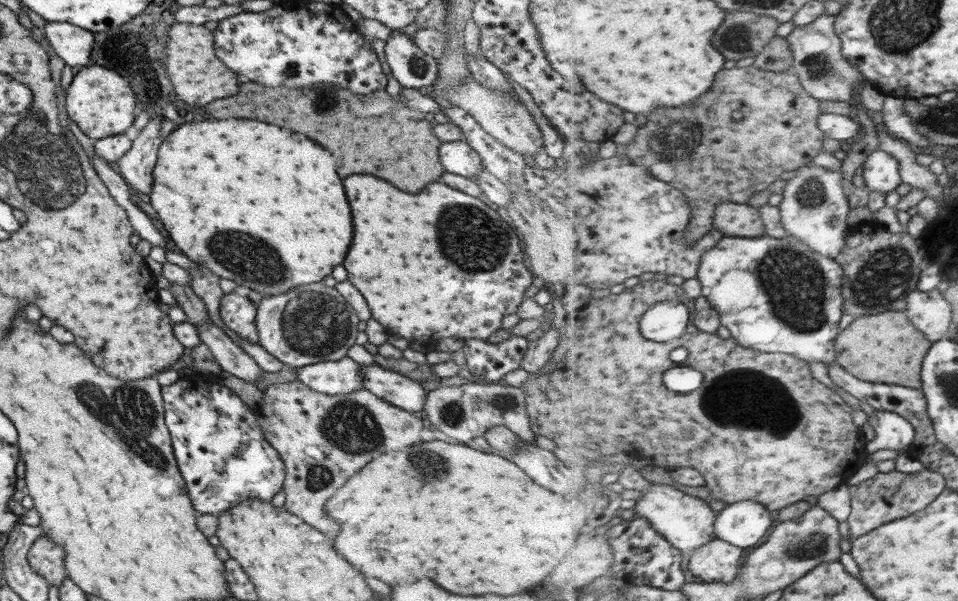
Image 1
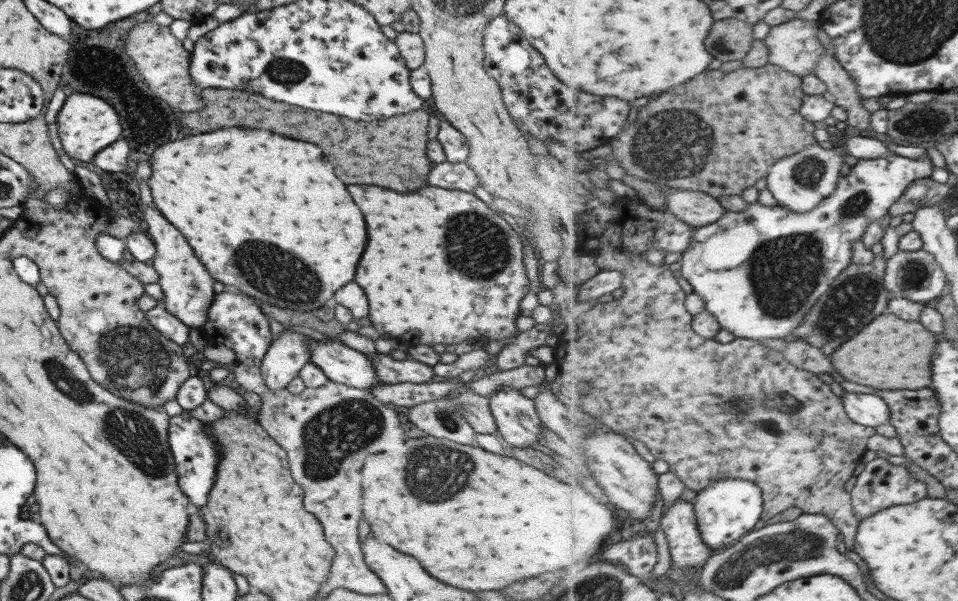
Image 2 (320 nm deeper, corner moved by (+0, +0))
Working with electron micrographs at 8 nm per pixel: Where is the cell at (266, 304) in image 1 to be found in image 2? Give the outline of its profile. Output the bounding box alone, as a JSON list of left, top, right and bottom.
[258,326,311,391]

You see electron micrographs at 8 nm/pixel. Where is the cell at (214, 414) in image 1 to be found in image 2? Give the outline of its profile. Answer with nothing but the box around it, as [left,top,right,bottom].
[167,409,218,510]

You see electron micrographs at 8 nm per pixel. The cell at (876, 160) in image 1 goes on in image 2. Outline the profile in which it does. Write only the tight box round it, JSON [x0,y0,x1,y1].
[678,153,933,341]

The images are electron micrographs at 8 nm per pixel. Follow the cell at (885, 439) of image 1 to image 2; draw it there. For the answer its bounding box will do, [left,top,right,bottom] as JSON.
[842,393,890,427]

